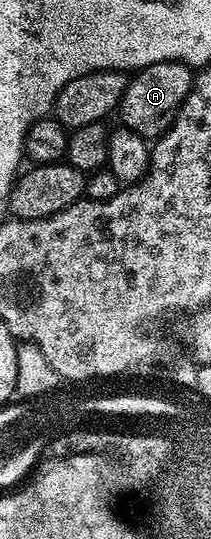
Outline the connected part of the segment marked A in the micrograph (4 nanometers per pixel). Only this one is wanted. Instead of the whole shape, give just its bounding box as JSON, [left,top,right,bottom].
[118,61,193,141]

